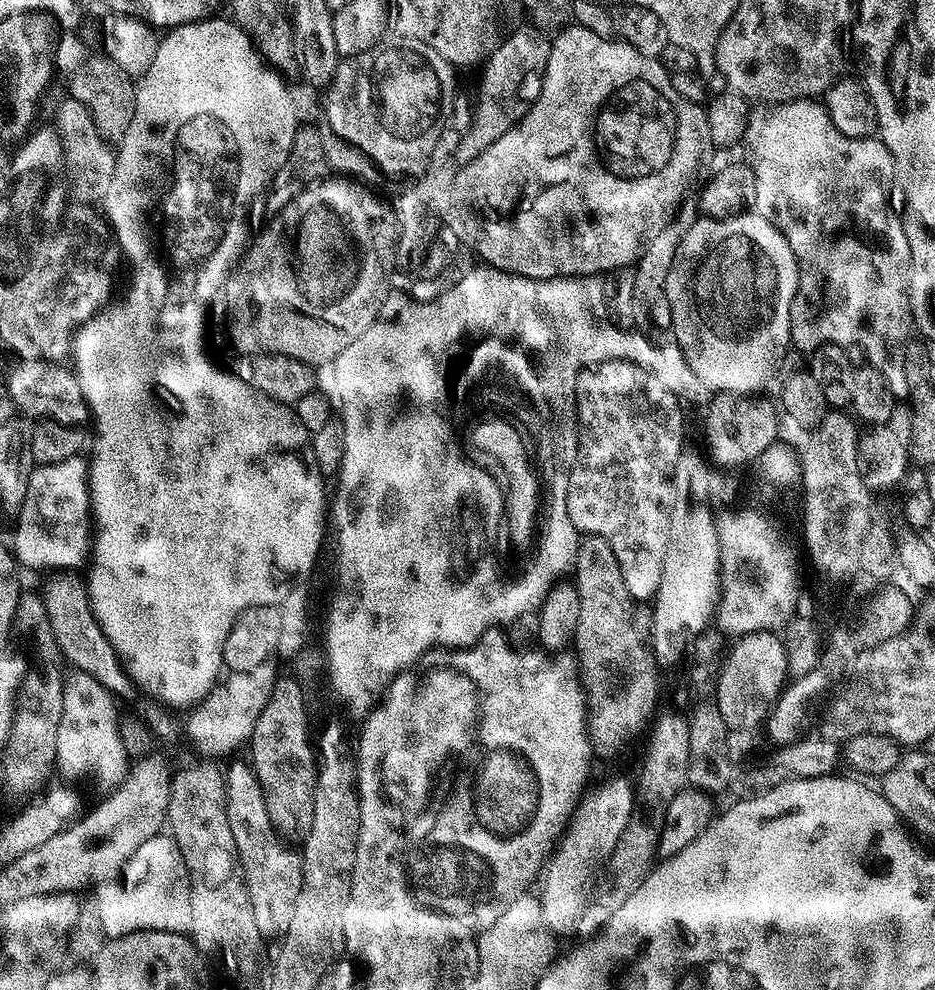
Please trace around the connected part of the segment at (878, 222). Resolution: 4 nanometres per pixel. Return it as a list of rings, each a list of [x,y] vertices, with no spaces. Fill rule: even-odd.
[[[791,100],[785,104],[766,104],[756,106],[748,113],[748,124],[745,127],[742,148],[748,151],[746,162],[754,170],[754,178],[758,182],[758,198],[754,211],[766,218],[790,242],[790,250],[794,250],[794,258],[800,267],[800,290],[790,306],[791,347],[801,348],[805,354],[811,354],[824,344],[839,344],[861,348],[867,363],[877,366],[888,356],[891,348],[903,349],[913,331],[912,311],[908,305],[908,243],[904,240],[904,225],[901,217],[892,213],[888,199],[894,192],[896,178],[896,162],[886,150],[879,138],[846,138],[837,130],[825,111],[823,103],[811,100]]]

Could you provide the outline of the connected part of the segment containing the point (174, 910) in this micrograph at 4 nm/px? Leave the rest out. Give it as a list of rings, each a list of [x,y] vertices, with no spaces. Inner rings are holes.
[[[157,834],[146,838],[130,854],[115,882],[105,882],[95,889],[96,920],[108,938],[150,930],[188,934],[194,926],[191,889],[192,881],[178,846],[171,836]]]

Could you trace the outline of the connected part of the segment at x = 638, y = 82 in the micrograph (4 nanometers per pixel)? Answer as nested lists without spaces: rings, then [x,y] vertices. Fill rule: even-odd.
[[[576,22],[564,29],[563,32],[555,33],[554,39],[551,41],[552,49],[550,50],[550,58],[546,62],[546,70],[542,78],[542,90],[538,94],[538,98],[530,106],[530,110],[522,117],[510,130],[506,130],[506,134],[502,134],[502,138],[498,138],[498,142],[486,146],[486,150],[482,150],[482,154],[478,154],[478,158],[474,158],[474,162],[459,165],[456,169],[456,177],[454,178],[454,186],[450,186],[450,202],[446,205],[448,212],[448,220],[446,216],[446,228],[449,228],[466,247],[472,252],[477,252],[481,256],[483,263],[490,268],[496,268],[499,272],[508,272],[513,276],[524,276],[530,280],[559,280],[567,276],[594,276],[599,277],[600,272],[615,273],[617,270],[627,269],[632,266],[636,259],[644,256],[646,246],[654,238],[658,238],[658,234],[662,234],[662,230],[666,230],[666,226],[676,216],[676,211],[680,209],[684,203],[688,192],[692,188],[692,183],[696,180],[696,175],[700,172],[700,167],[704,164],[704,155],[710,151],[710,143],[708,138],[707,114],[701,105],[691,104],[686,98],[682,98],[678,94],[678,90],[674,90],[672,85],[672,76],[665,70],[663,64],[655,56],[647,56],[638,50],[634,50],[634,46],[630,46],[624,40],[607,40],[598,34],[594,34],[594,30],[586,30],[583,23]]]

